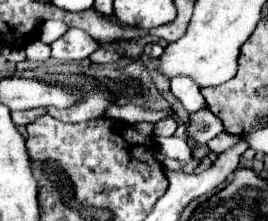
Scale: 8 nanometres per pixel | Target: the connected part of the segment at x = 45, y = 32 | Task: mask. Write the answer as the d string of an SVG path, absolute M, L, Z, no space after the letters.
M48 20L40 27L39 38L44 43L50 45L55 39L64 35L69 27L62 21Z

